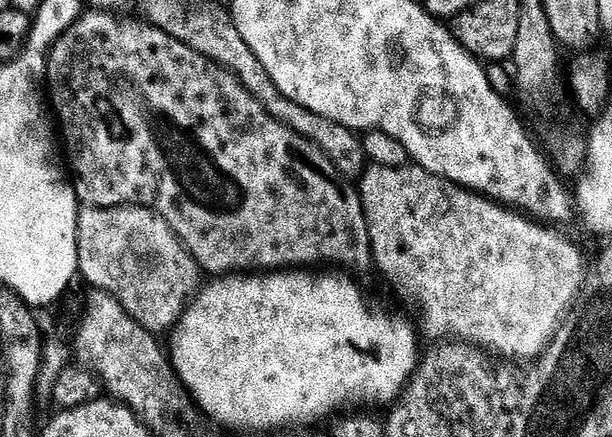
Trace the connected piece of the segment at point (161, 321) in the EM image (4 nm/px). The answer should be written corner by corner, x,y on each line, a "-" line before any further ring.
85,208
78,218
79,275
95,291
112,296
146,331
171,333
201,287
202,270
172,233
172,228
149,208

